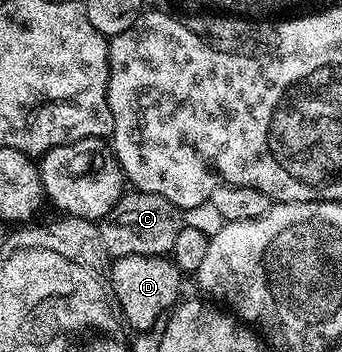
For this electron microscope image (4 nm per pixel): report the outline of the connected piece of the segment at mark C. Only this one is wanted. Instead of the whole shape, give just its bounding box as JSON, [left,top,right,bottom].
[99,191,182,259]

